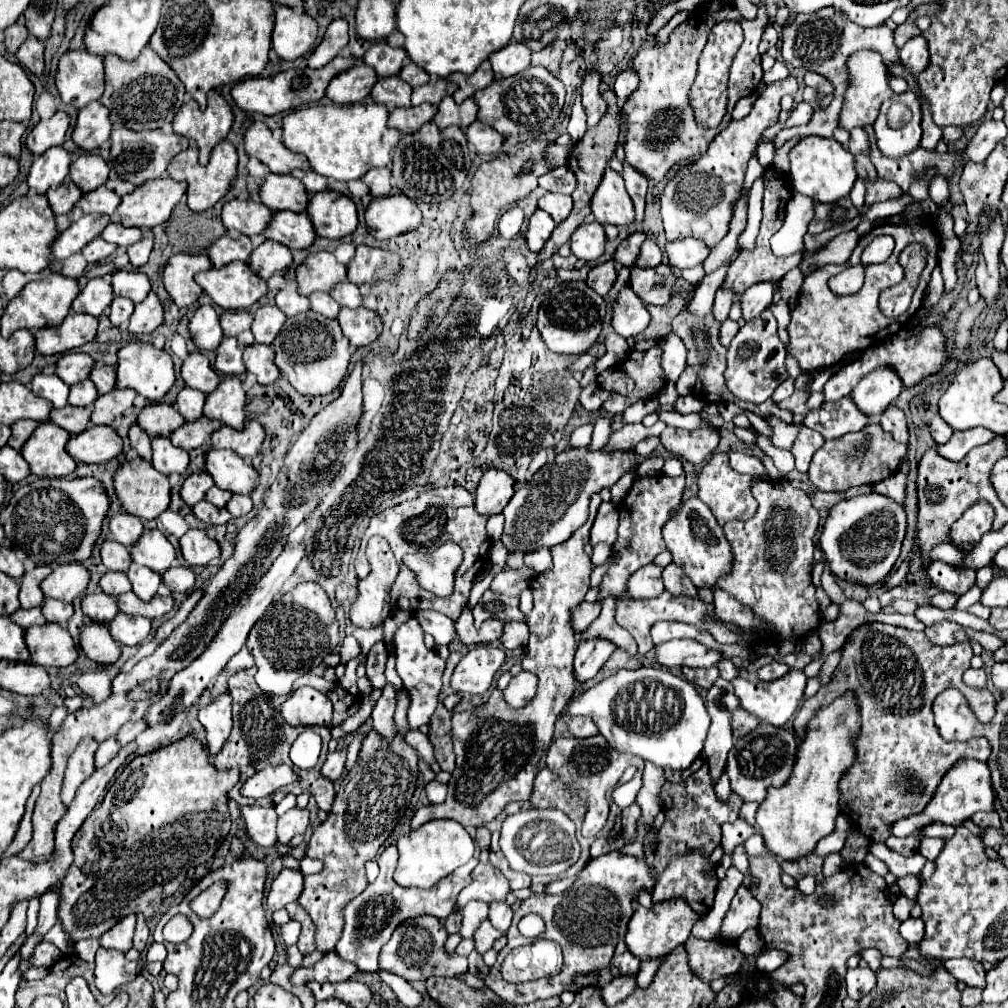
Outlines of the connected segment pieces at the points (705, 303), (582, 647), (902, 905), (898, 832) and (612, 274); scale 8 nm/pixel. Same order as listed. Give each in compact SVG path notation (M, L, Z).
M728 263L724 267L720 267L718 271L706 275L702 279L702 283L696 287L696 291L692 295L692 301L686 307L686 311L690 315L696 315L700 319L704 319L706 315L710 315L712 303L714 303L714 293L718 291L718 287L722 285L722 279L726 277L726 267L728 267Z
M602 637L582 641L578 645L576 659L574 659L576 679L580 683L586 679L592 679L600 671L600 667L608 661L608 657L614 653L614 649L616 649L616 645L610 643L608 639L602 639Z
M898 897L896 903L894 903L894 915L898 921L906 921L910 917L910 909L912 909L912 903L910 899L906 897Z
M966 759L958 767L952 767L942 777L942 783L940 783L938 791L934 793L934 799L926 805L926 809L922 813L896 821L894 825L890 825L890 833L892 833L892 837L908 837L918 827L930 825L934 821L942 821L946 825L958 827L958 825L962 825L966 819L970 819L978 811L998 811L996 795L994 795L994 789L992 789L988 765L986 763L978 763L976 759Z
M612 259L596 265L594 269L590 269L588 279L586 279L586 283L594 291L598 291L598 295L602 295L602 297L612 289L614 281L616 281L616 267L614 267L614 261Z

